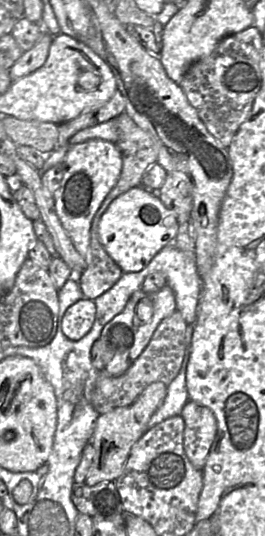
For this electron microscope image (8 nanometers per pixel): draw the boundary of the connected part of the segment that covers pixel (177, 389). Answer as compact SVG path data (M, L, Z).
M187 348L182 368L177 377L167 386L167 395L151 417L148 428L152 428L164 420L180 415L183 407L189 401L186 387L186 368L189 359L190 348Z

